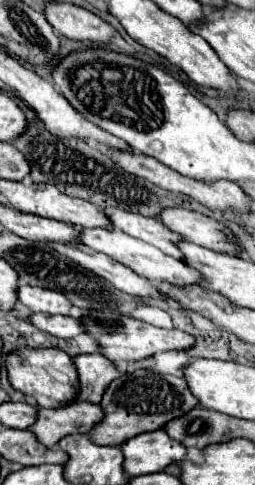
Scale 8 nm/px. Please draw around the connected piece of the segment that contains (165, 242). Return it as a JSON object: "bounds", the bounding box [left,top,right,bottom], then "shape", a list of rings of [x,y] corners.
{"bounds":[105,209,185,259],"shape":[[[105,209],[105,215],[109,215],[115,229],[121,229],[123,233],[137,237],[145,243],[151,243],[161,251],[165,251],[167,255],[173,255],[175,259],[185,259],[185,255],[177,247],[183,237],[175,235],[175,231],[165,227],[161,221],[151,217],[141,217],[129,211],[115,211],[115,209]]]}

